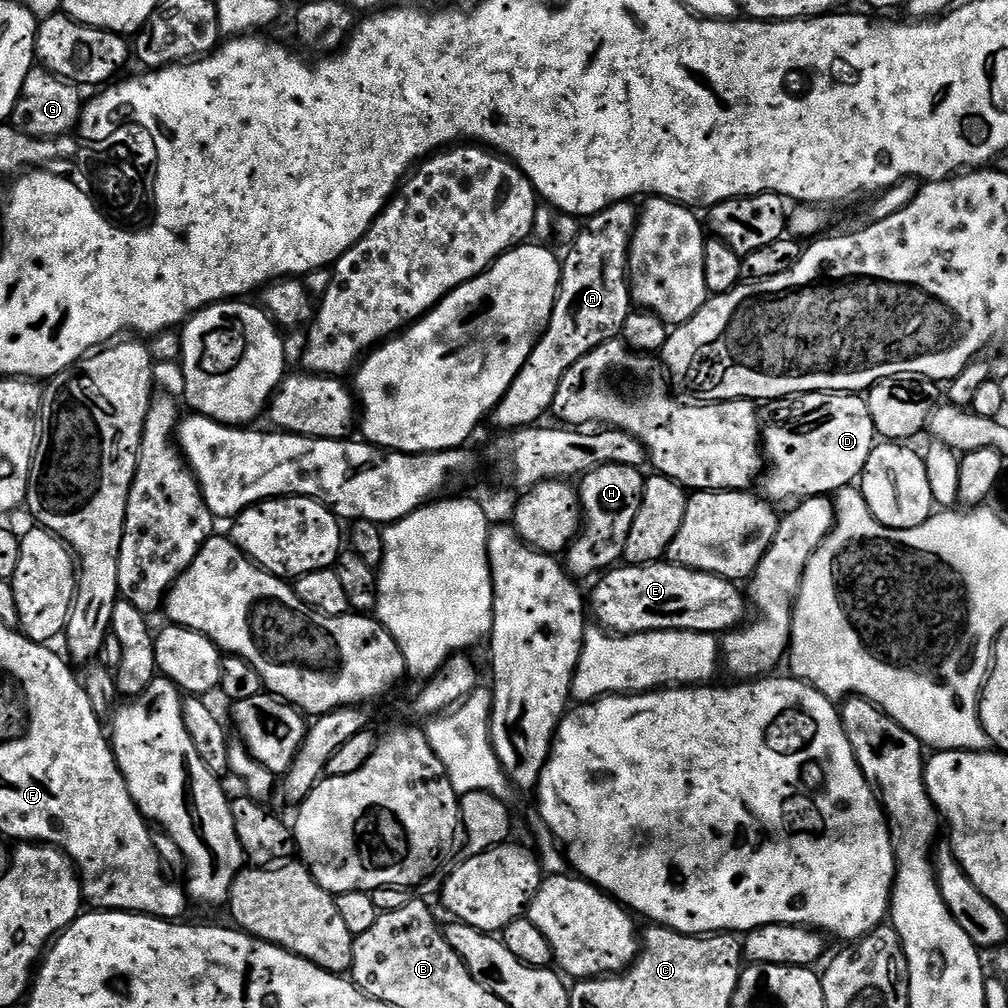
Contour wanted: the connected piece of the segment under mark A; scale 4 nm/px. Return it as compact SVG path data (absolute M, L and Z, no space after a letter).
M625 202L623 204L611 204L606 210L602 210L596 216L591 217L587 221L588 224L584 228L584 233L577 238L572 244L572 249L568 252L568 257L563 257L562 267L560 269L560 294L556 298L556 305L554 306L554 314L550 318L547 330L544 335L536 342L536 348L530 354L530 358L522 366L522 370L518 374L518 378L514 378L514 382L510 386L510 390L506 390L506 394L502 398L502 402L498 402L498 406L493 410L490 417L490 424L494 427L500 428L501 433L507 434L510 432L517 432L520 428L531 428L539 425L540 420L544 415L549 415L552 403L554 402L554 394L558 394L558 386L562 382L562 378L566 374L566 370L570 370L570 366L574 366L574 362L581 360L586 354L590 354L590 350L594 350L598 346L602 346L608 340L615 340L619 337L622 326L626 322L626 318L632 311L634 305L632 303L632 289L628 286L628 248L632 244L632 236L636 232L636 221L638 219L638 208L635 208L635 203Z

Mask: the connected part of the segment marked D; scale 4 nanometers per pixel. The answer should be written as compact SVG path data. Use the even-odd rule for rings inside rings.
M810 392L784 407L788 406L762 428L762 448L767 463L772 463L767 499L827 497L859 481L878 443L867 399L847 392Z

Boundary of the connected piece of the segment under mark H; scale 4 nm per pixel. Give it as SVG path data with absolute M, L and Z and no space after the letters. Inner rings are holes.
M611 464L586 473L579 481L582 527L566 553L569 576L584 582L587 576L603 574L623 561L626 538L630 538L630 526L634 526L634 518L638 518L638 506L642 506L645 479L641 469Z

